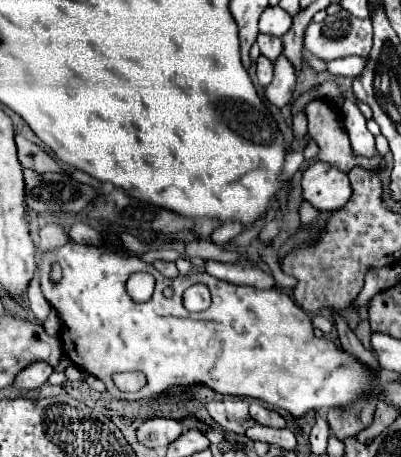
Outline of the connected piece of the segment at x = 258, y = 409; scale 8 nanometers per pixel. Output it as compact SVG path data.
M251 403L251 409L249 409L251 417L259 423L259 425L267 425L267 427L285 427L285 419L273 411L273 409L267 409L263 407L261 403Z

